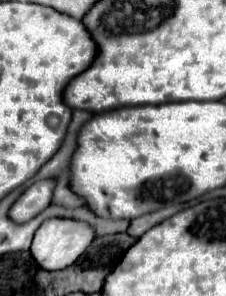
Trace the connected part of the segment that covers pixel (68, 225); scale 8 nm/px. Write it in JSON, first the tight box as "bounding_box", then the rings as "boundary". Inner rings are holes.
{"bounding_box":[32,220,94,270],"boundary":[[[46,220],[34,234],[32,258],[44,270],[62,270],[72,266],[94,240],[94,230],[76,220]]]}

